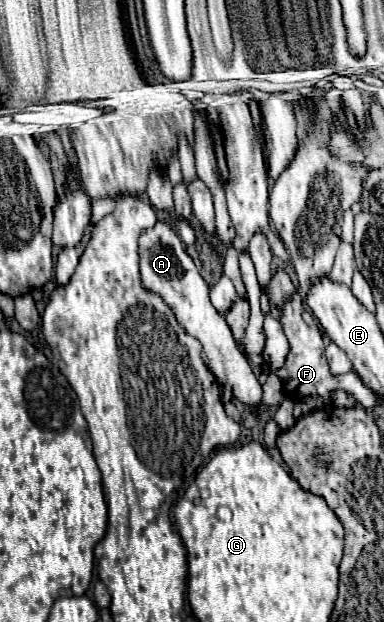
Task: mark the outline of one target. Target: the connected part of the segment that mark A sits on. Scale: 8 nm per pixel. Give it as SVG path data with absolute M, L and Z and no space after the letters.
M159 220L153 230L145 232L141 236L139 246L141 246L141 280L143 280L143 286L151 292L157 292L173 308L179 324L203 344L203 350L209 358L209 368L215 374L215 378L223 386L229 384L233 390L233 396L241 404L245 404L247 408L259 406L261 394L263 394L261 384L257 382L247 358L237 350L237 344L231 336L227 322L211 306L209 286L201 278L191 256L185 252L185 246L183 246L181 238L175 234L175 230L169 224Z

